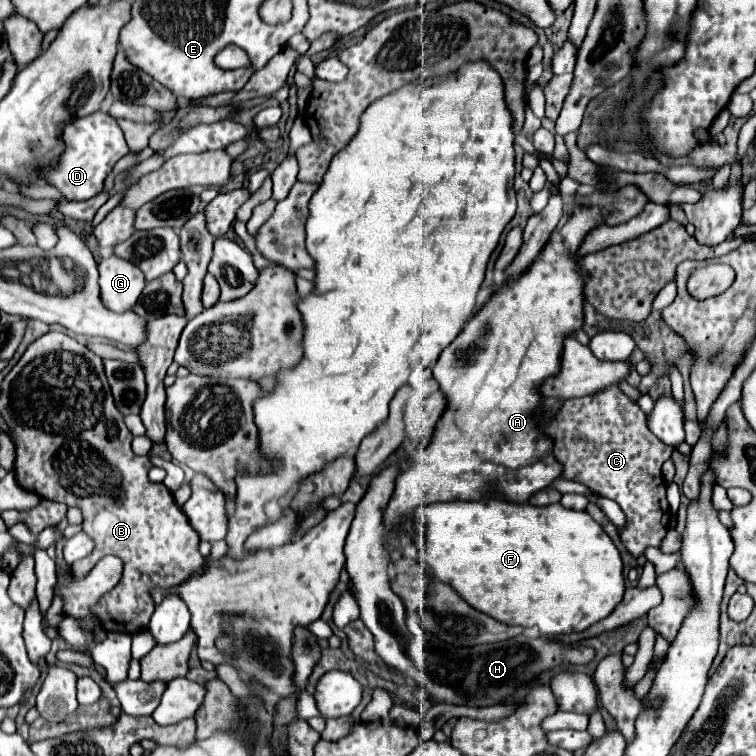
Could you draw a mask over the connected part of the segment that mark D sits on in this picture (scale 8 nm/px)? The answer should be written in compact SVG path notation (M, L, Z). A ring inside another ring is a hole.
M94 112L90 116L74 120L64 128L62 138L66 142L66 150L58 158L58 164L46 174L48 174L48 182L56 186L62 192L62 196L68 200L88 200L100 194L104 188L104 180L114 168L114 164L130 152L124 132L118 126L116 118L104 112Z

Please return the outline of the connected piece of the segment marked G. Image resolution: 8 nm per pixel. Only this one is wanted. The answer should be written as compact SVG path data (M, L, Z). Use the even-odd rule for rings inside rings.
M116 256L104 258L98 264L98 270L100 270L100 280L98 280L98 284L100 284L100 300L104 302L104 306L108 306L108 310L118 312L118 314L122 314L124 310L132 310L136 300L142 294L144 284L146 284L142 270L138 270L132 262L126 262L126 260L116 258Z

